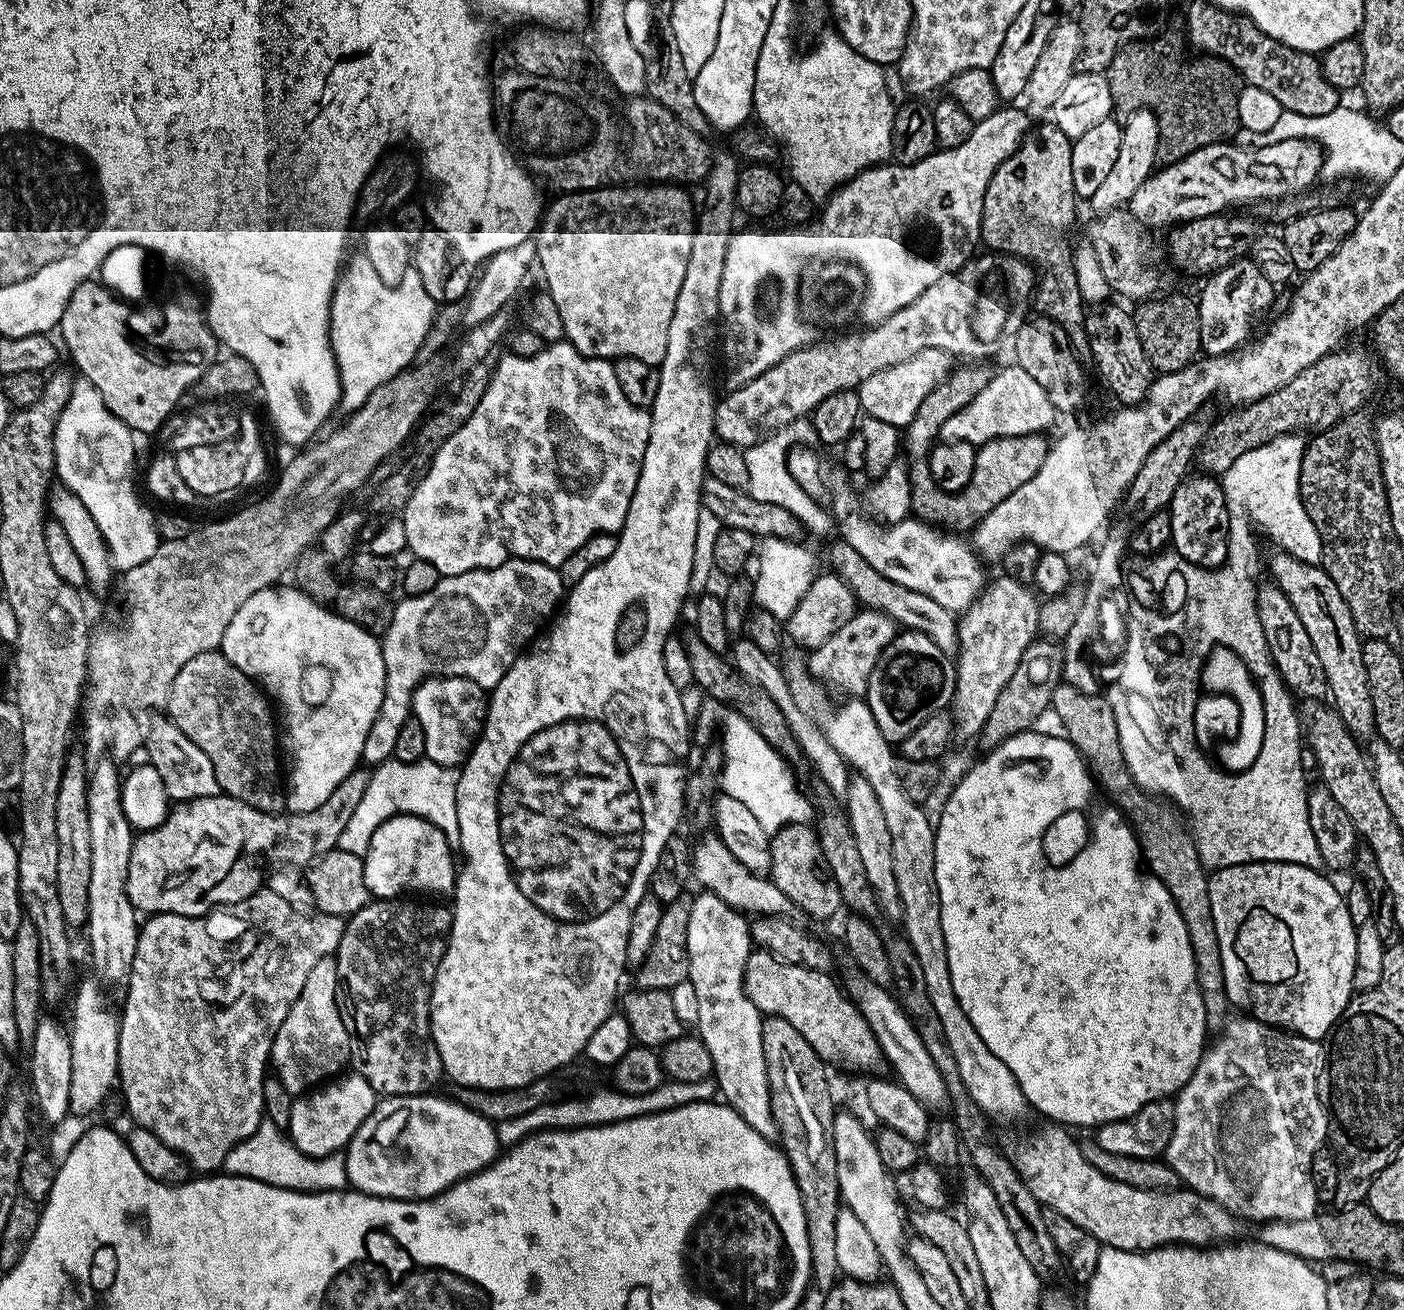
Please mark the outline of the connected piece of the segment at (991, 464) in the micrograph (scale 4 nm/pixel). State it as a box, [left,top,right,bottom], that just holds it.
[902,362,1050,534]

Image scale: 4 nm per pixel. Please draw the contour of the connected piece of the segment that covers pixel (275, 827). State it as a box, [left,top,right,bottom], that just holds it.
[126,767,372,916]

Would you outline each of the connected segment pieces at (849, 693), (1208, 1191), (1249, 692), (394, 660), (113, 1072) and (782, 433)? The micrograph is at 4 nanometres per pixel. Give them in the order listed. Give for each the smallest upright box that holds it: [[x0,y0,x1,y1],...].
[[806,610,898,698],[1163,1014,1329,1222],[1184,640,1269,770],[363,558,565,766],[69,979,120,1117],[744,419,829,532]]

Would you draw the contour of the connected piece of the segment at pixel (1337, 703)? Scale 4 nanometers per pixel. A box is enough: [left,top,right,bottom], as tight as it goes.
[1266,550,1376,742]

